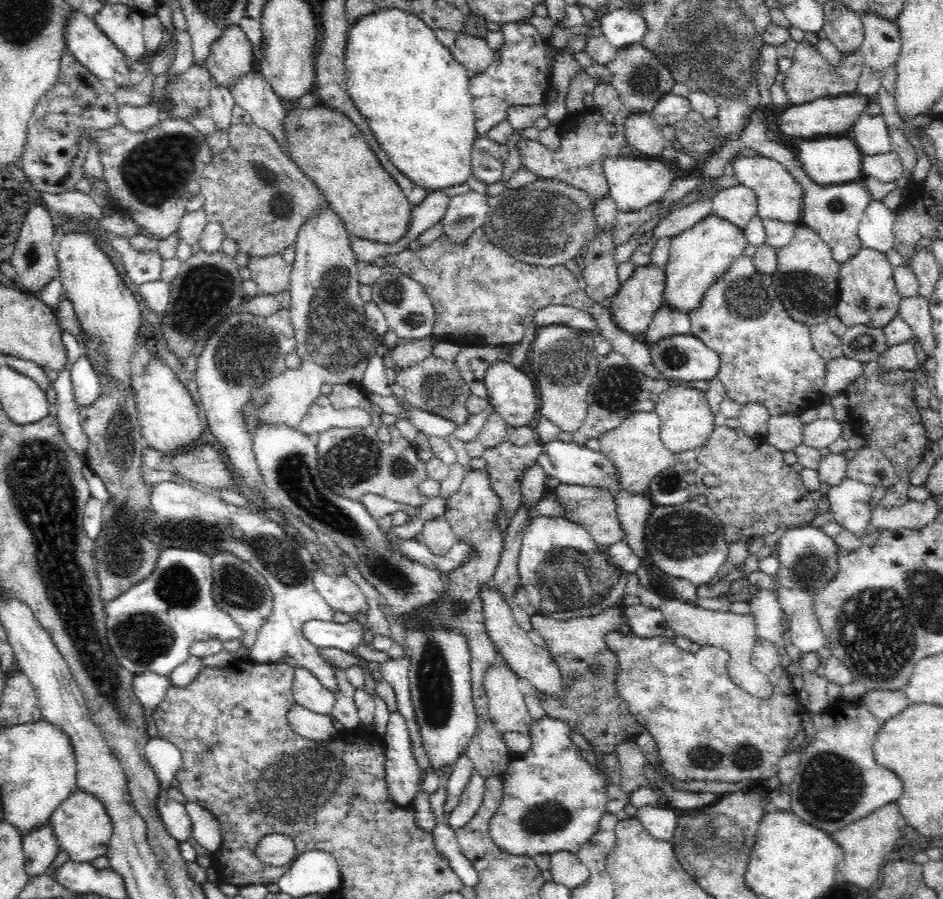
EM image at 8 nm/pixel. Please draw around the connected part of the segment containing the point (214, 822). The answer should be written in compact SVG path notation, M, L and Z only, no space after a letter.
M187 801L185 810L192 820L192 840L211 854L221 848L222 831L218 820L202 806Z

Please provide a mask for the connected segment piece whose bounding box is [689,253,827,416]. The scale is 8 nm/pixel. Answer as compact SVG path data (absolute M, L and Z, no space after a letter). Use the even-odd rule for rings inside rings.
M742 253L728 268L728 272L722 275L722 278L716 280L708 290L704 292L704 298L700 302L700 306L692 311L689 315L691 320L691 333L699 340L704 342L707 348L710 348L719 357L720 369L716 378L726 387L727 397L734 400L736 403L744 406L749 403L760 403L768 409L771 416L781 416L783 413L792 414L798 410L806 411L812 407L812 402L818 402L818 398L823 394L825 387L825 368L827 362L824 361L814 349L811 333L809 328L804 323L796 322L789 317L789 314L784 310L783 303L778 298L774 288L774 279L770 274L760 274L754 266L753 257Z

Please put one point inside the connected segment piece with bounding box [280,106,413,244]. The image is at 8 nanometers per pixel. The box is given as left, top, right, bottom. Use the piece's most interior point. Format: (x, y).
(328, 147)

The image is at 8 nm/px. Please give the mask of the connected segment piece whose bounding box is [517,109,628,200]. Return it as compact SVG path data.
M583 109L560 122L558 132L561 145L557 151L551 151L537 140L522 137L517 144L521 166L540 179L559 180L579 188L595 200L608 197L609 186L603 171L603 160L604 157L622 157L620 149L628 143L623 125L610 124L599 112Z

